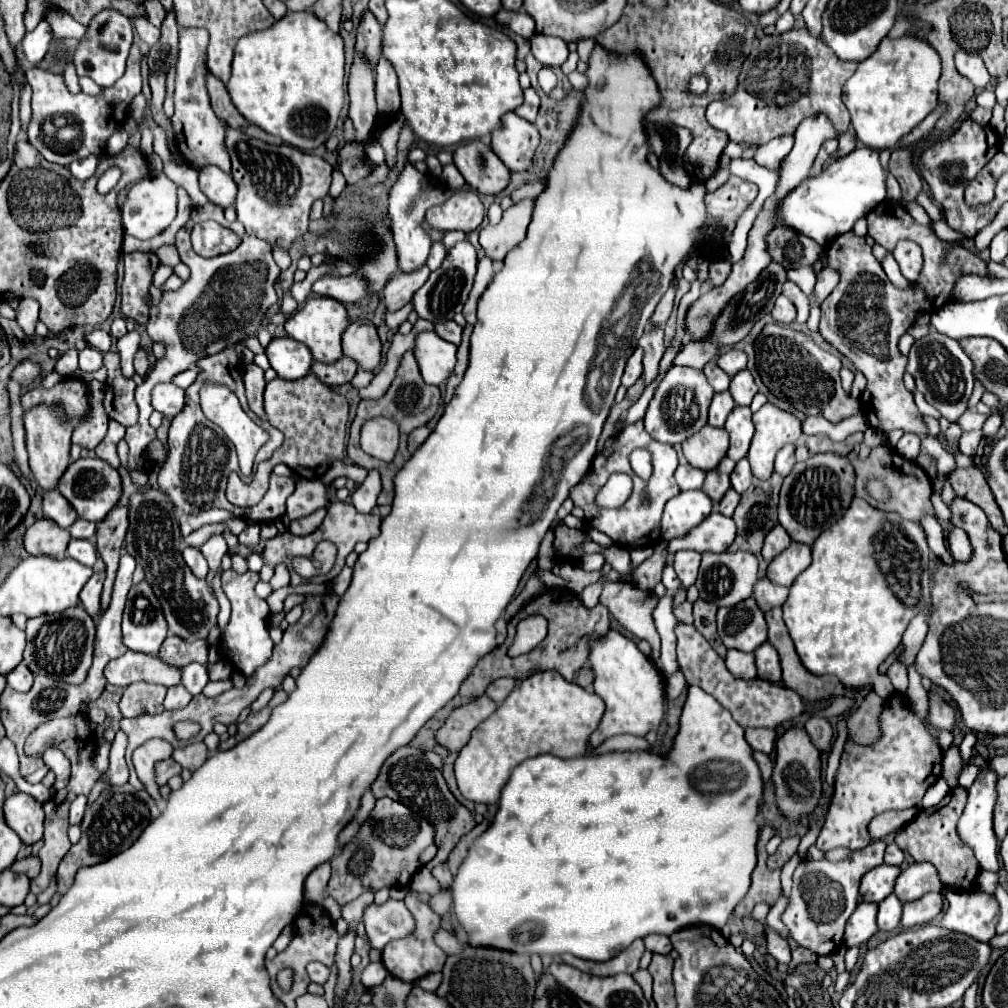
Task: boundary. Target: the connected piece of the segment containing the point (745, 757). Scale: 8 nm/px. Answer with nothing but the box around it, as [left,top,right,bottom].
[452,687,764,961]

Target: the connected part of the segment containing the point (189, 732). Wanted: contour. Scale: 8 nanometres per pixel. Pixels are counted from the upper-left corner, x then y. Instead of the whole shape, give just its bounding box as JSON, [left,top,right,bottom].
[174,721,200,741]

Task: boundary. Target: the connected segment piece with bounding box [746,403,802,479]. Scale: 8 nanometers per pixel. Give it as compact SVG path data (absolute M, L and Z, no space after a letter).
M766 403L752 415L756 433L748 451L752 475L768 479L774 471L774 457L786 443L796 443L802 435L800 419L780 407Z

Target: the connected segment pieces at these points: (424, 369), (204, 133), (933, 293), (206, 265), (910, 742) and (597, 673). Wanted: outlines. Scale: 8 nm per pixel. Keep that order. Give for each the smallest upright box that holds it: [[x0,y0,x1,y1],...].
[[414,331,456,385],[172,27,230,173],[820,225,988,435],[126,203,280,469],[816,691,956,851],[588,629,664,749]]

